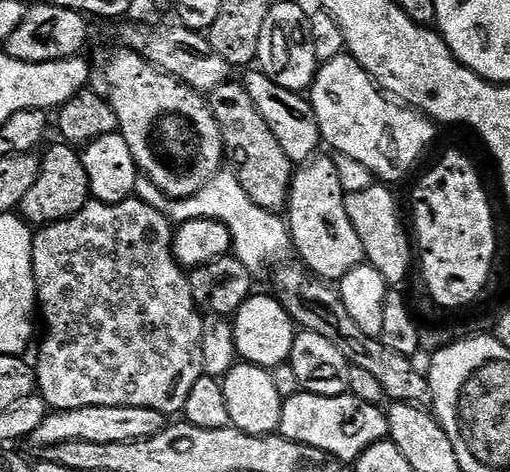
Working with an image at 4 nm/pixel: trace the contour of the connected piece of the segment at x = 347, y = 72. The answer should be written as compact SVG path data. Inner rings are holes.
M348 52L319 65L308 91L308 101L320 124L323 143L330 145L334 154L352 156L352 160L372 171L375 179L386 184L400 181L434 138L435 123L387 97L370 73Z

